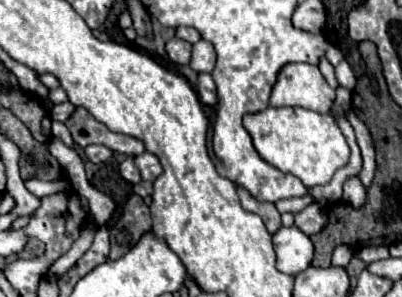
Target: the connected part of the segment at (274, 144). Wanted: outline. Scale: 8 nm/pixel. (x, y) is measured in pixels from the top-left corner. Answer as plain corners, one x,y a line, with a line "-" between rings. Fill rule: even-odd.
265,108
243,116
245,130
249,132
259,156
275,168
297,176
305,186
327,184
333,174
349,164
349,146
331,114
321,114
305,108

